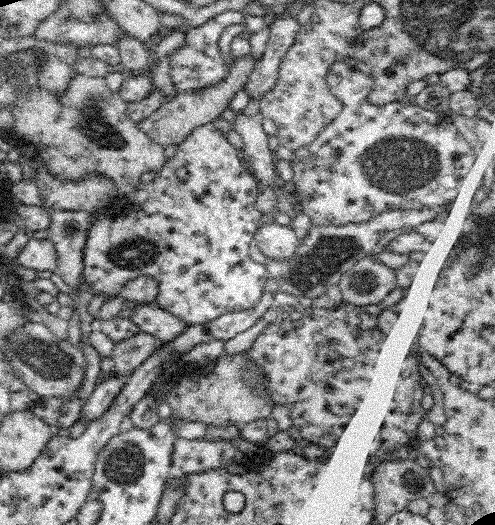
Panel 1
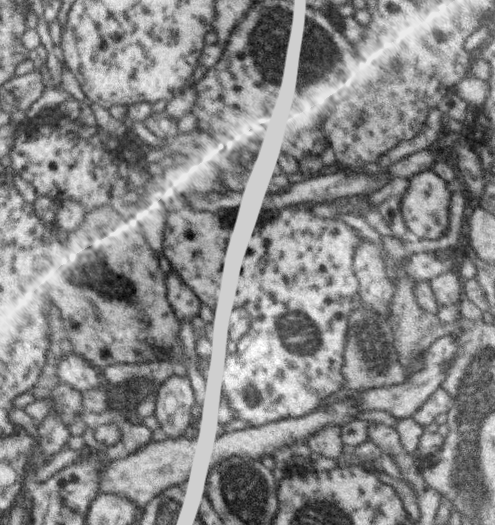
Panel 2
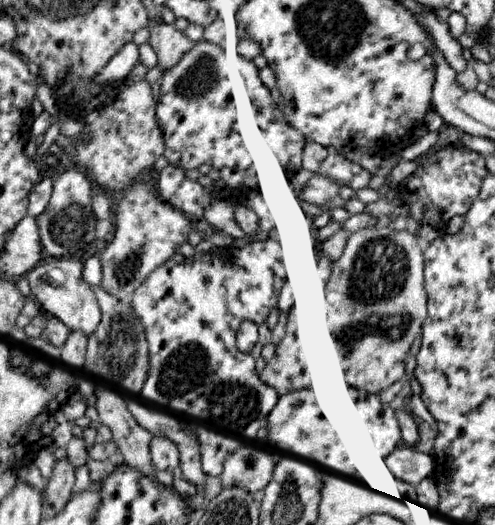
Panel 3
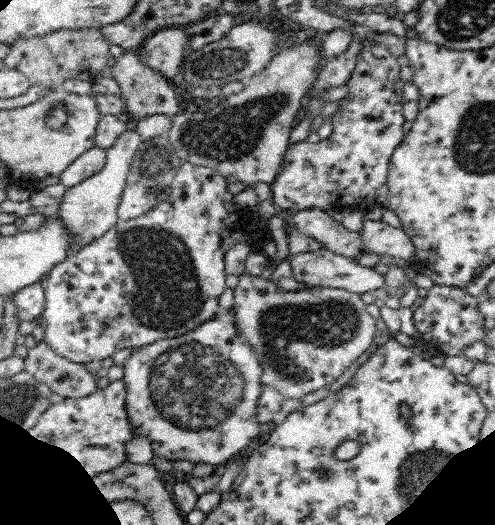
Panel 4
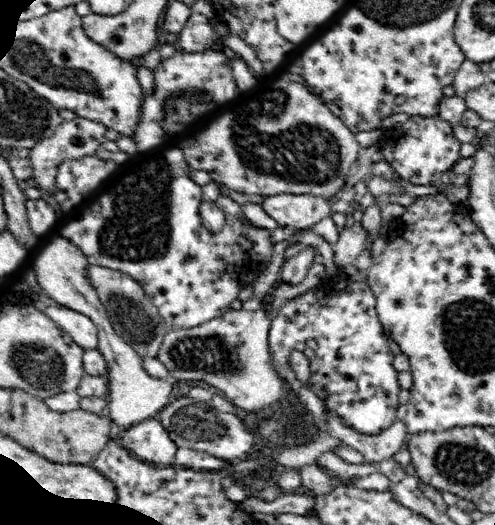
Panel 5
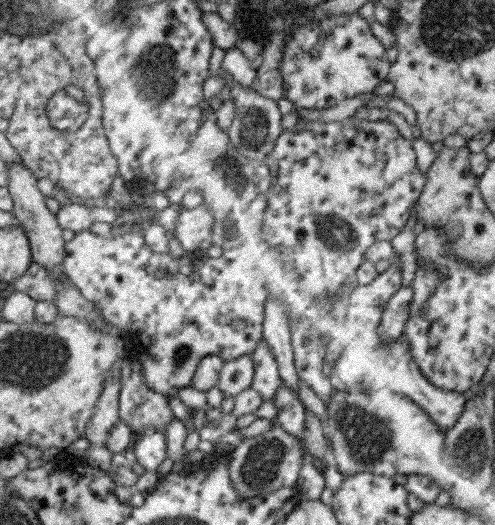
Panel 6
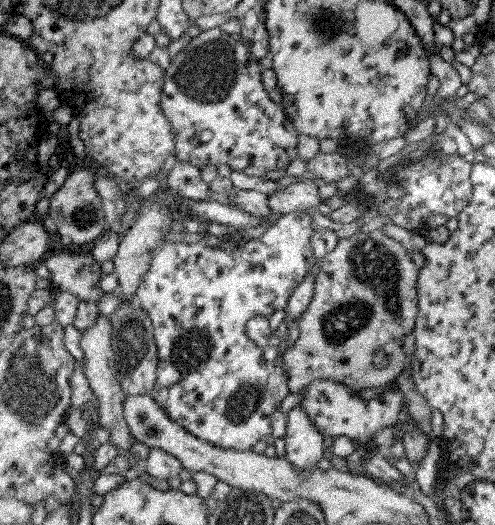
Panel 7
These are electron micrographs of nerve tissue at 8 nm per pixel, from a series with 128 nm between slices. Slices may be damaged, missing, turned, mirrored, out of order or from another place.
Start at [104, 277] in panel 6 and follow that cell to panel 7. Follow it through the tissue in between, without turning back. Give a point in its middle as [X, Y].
[212, 381]

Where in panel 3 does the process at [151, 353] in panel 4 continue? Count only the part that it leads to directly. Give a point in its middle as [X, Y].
[308, 429]

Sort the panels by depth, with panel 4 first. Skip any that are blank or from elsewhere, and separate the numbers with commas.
4, 5, 3, 7, 2, 1, 6

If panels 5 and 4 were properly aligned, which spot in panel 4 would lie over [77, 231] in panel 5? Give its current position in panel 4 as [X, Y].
[100, 255]

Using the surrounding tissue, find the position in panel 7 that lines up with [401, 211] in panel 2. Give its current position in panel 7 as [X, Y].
[97, 226]

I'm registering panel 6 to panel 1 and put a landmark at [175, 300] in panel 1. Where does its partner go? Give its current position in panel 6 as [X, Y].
[232, 334]

